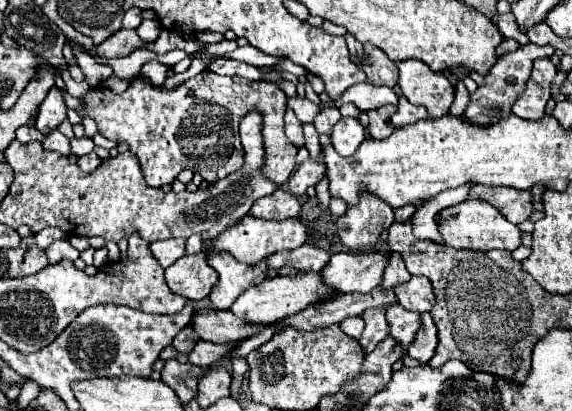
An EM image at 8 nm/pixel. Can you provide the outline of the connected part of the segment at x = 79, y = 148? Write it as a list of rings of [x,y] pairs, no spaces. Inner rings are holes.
[[[71,138],[71,152],[77,156],[83,156],[87,152],[93,152],[93,140],[91,138]]]

